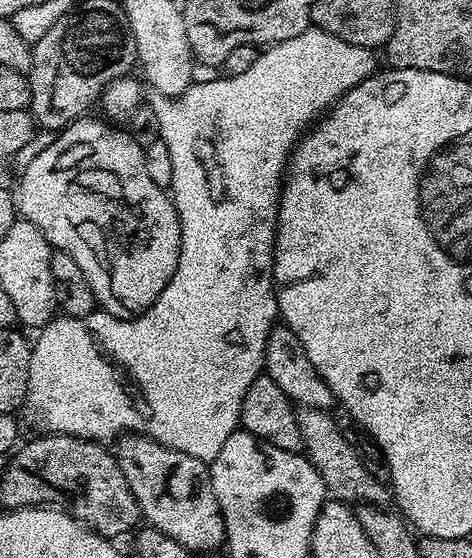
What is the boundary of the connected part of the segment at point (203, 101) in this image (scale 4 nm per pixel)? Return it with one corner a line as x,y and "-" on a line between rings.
311,27
292,39
284,39
280,43
263,48
256,63
252,63
252,67
248,67
248,71
243,71
241,75
231,77
219,75
215,81
195,80
194,84
189,85
178,97
165,97
155,92
149,94
148,108
156,115
156,123
160,123
158,136
172,154
172,183
168,192
178,213
182,232
176,271
168,287
160,291
156,303
152,303
152,307
148,307
148,311
144,311
139,317
127,319
114,317
105,311
95,311
83,317
58,315
41,326
39,333
42,334
32,341
30,378
25,403
25,408
30,409
31,419
42,428
39,430
46,433
63,433
99,443
113,442
122,434
133,431
145,433
164,447
184,451
184,455
192,455
207,463
214,461
216,455
220,455
220,447
224,447
228,435
232,435
239,428
244,395
248,387
252,387
254,380
263,372
266,340
280,317
278,294
274,288
274,235
278,231
278,204
282,198
282,182
290,154
293,153
295,145
301,141
302,134
307,132
337,101
341,101
348,90
374,74
376,71
374,56
376,56
375,50
353,45
328,31

